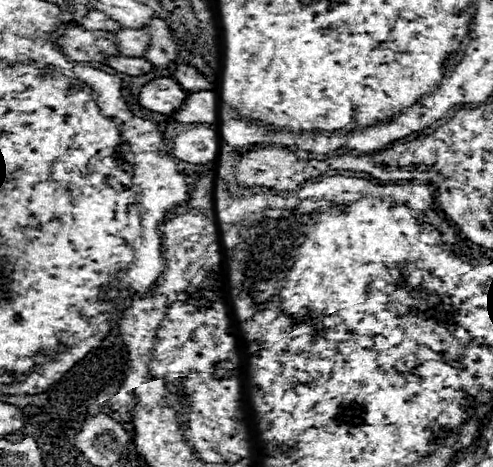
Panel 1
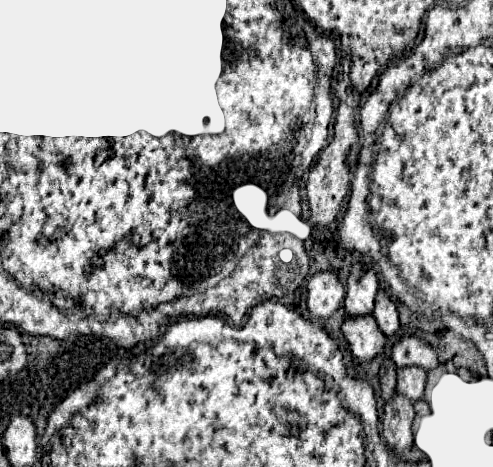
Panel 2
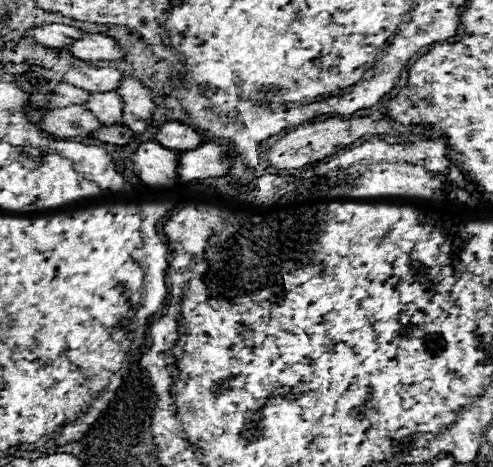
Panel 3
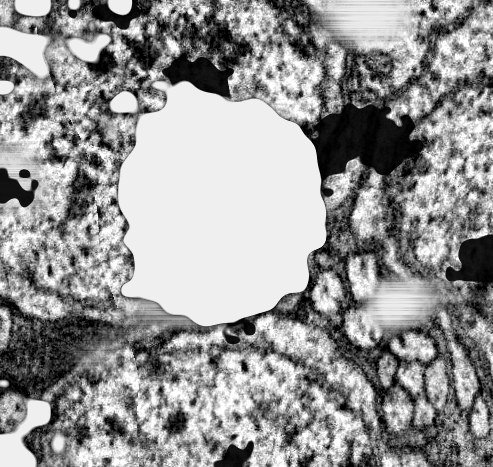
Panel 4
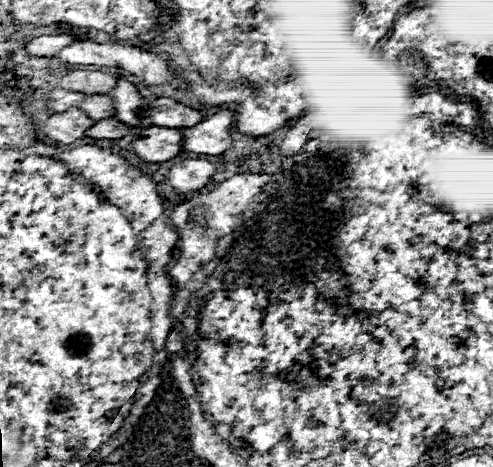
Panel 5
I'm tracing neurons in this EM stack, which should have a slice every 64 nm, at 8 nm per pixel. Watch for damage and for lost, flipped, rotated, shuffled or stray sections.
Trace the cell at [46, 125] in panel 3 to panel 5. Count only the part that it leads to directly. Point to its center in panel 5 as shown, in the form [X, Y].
[67, 126]

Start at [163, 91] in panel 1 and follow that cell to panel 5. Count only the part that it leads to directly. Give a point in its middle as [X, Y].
[158, 144]

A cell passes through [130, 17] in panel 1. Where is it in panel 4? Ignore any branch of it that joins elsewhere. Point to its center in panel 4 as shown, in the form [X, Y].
[436, 378]

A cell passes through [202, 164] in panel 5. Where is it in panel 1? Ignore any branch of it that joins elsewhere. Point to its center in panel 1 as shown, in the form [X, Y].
[199, 145]

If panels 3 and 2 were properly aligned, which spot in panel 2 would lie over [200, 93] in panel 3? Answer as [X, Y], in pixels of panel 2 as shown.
[420, 278]

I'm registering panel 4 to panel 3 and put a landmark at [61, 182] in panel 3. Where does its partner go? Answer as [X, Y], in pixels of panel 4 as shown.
[340, 434]

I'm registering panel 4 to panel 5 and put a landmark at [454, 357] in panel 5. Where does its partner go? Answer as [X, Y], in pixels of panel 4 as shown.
[83, 71]

